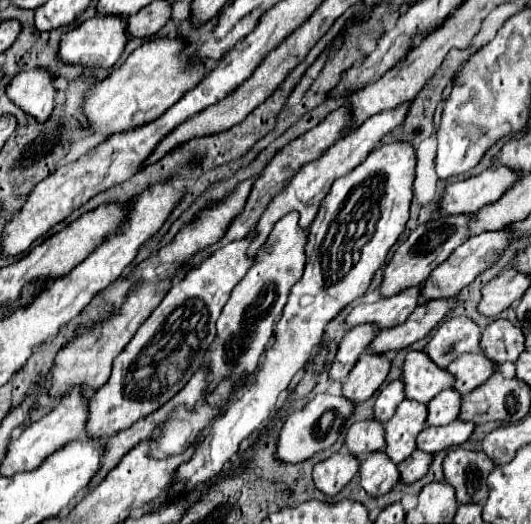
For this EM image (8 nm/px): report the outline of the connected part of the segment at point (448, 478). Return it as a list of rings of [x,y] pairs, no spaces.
[[[463,448],[451,450],[443,460],[445,482],[455,488],[459,504],[483,504],[487,500],[487,476],[495,464],[485,452],[469,452]]]

